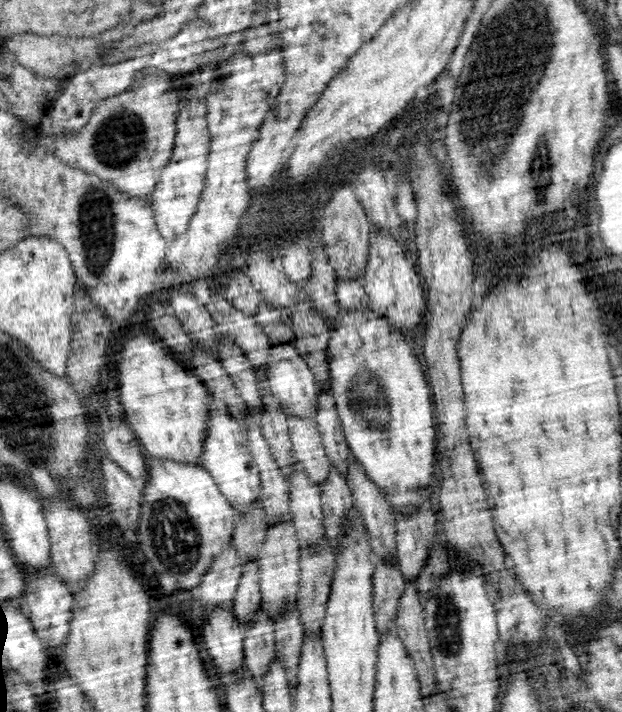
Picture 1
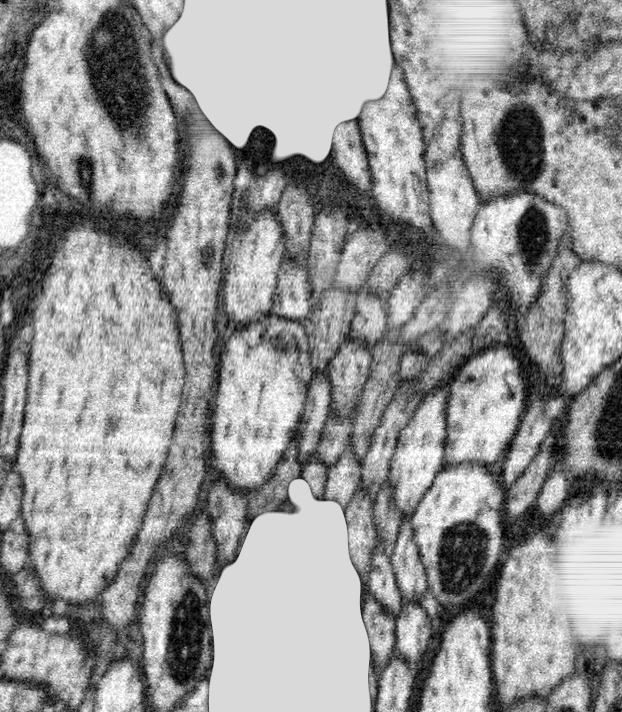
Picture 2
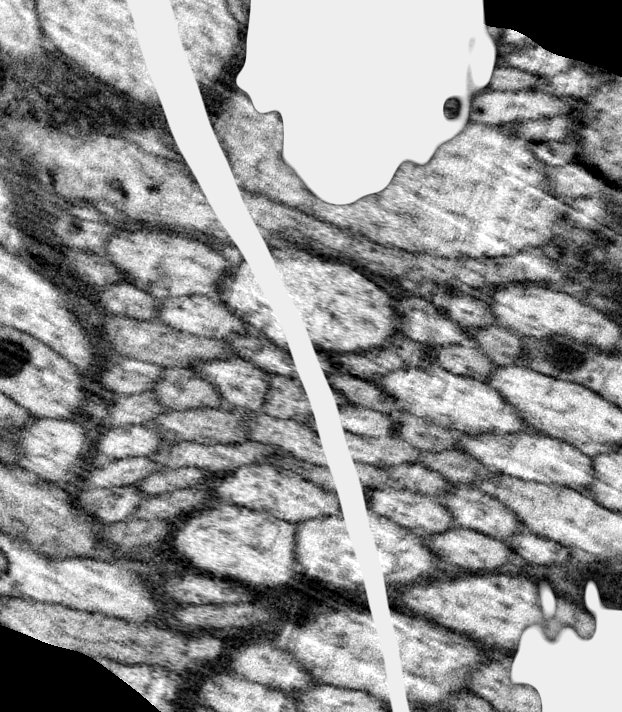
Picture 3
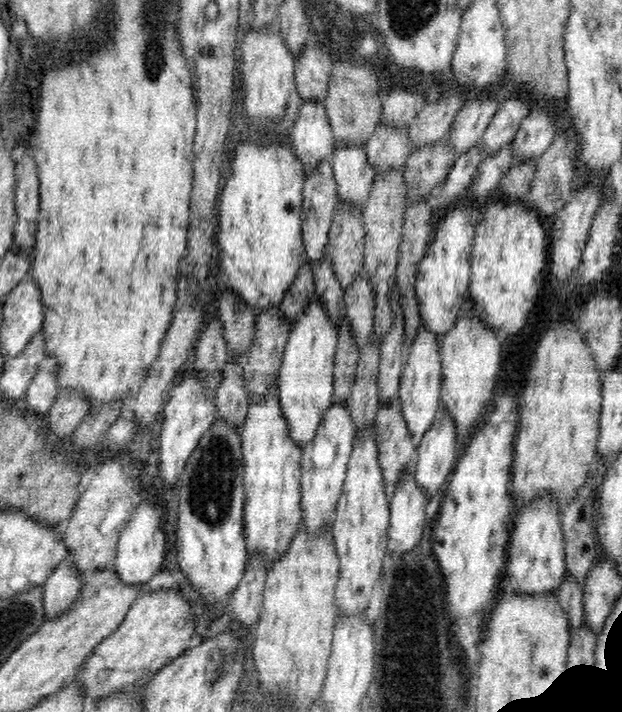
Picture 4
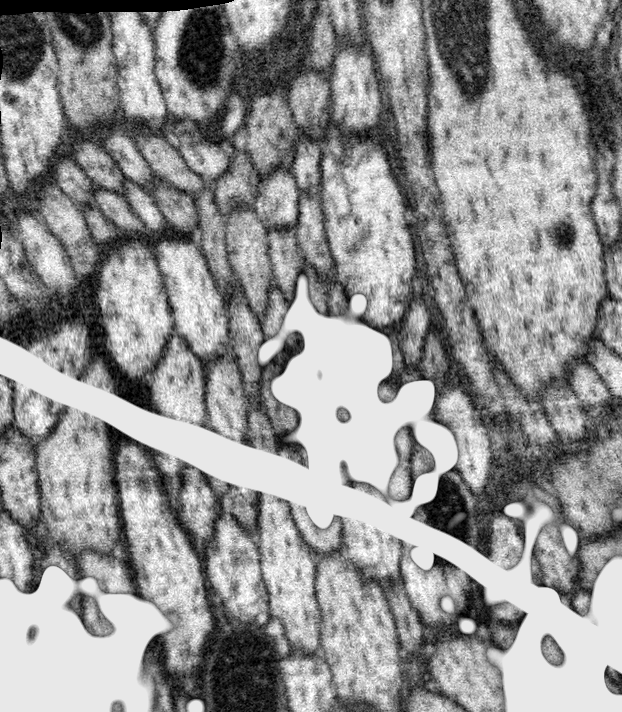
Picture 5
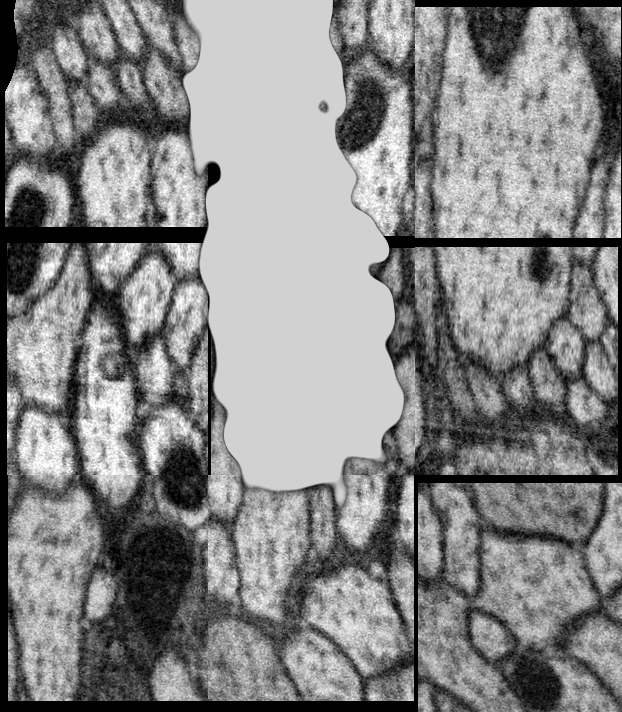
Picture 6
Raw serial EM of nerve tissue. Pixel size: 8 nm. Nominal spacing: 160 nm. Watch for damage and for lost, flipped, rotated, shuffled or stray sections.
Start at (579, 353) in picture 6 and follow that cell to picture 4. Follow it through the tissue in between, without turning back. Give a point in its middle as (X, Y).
(22, 316)

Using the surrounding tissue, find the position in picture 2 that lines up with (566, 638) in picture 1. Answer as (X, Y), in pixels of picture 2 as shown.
(63, 666)

